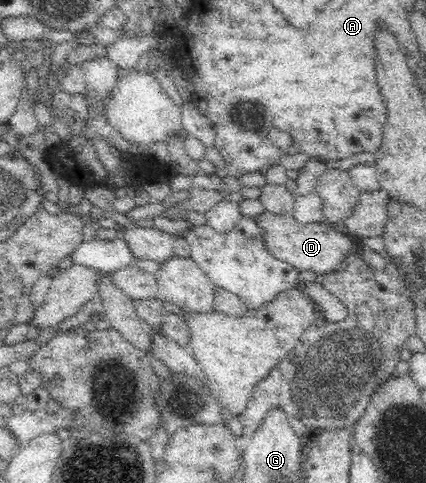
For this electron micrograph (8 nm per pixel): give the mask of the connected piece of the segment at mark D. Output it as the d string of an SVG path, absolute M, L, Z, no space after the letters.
M265 212L257 221L259 226L264 230L265 243L271 255L273 255L275 259L289 263L289 265L293 266L299 273L311 270L313 273L319 275L337 271L343 267L345 258L355 250L359 250L360 247L360 244L353 243L353 238L351 239L348 234L345 234L340 228L330 225L327 221L311 223L311 225L302 225L293 218L291 212L280 216Z

